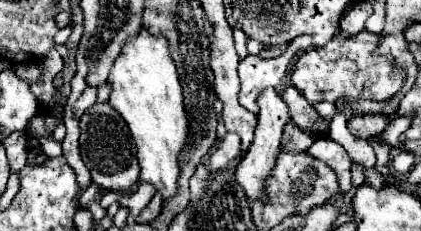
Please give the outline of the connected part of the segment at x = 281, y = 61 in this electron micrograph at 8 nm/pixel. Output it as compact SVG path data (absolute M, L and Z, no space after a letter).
M302 36L294 42L290 42L287 50L272 60L260 58L260 56L246 56L244 60L240 60L238 64L238 76L240 76L240 92L238 92L238 102L250 110L250 112L258 112L256 106L256 98L258 94L266 88L266 86L278 86L284 72L287 71L288 62L295 53L301 50L308 50L312 46L312 40Z

